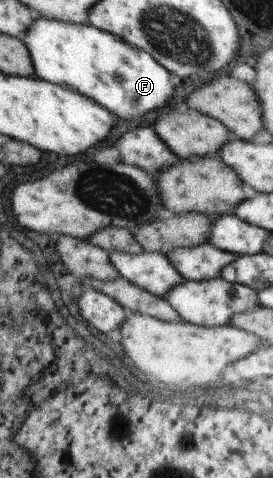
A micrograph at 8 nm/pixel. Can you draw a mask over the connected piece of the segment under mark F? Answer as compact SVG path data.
M37 18L21 41L27 44L31 53L35 75L95 99L118 118L130 120L148 110L160 108L172 96L174 88L168 80L166 68L162 68L149 52L90 23L76 24Z

